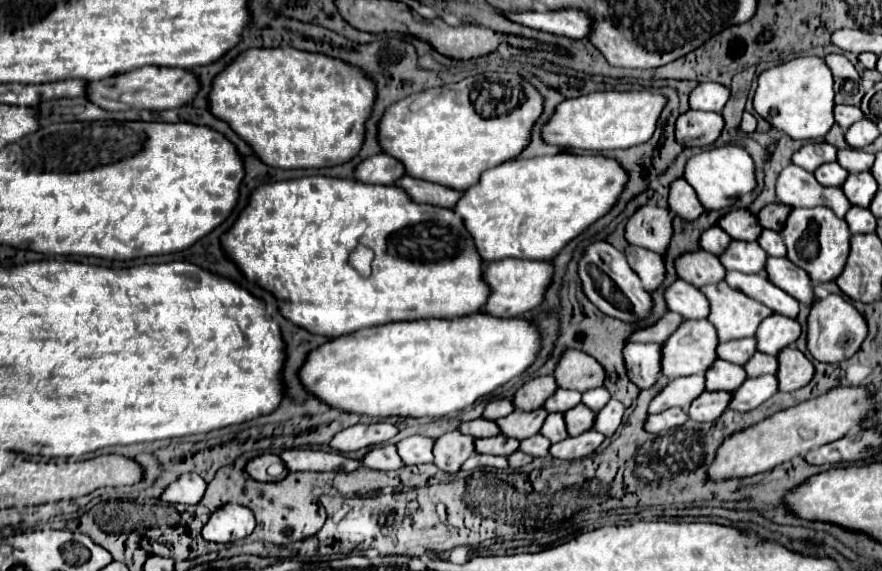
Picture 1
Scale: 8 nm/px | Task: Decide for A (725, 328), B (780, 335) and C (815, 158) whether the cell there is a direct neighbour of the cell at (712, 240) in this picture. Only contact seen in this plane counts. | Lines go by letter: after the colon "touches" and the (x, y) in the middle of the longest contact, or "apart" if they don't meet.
A: apart
B: apart
C: apart

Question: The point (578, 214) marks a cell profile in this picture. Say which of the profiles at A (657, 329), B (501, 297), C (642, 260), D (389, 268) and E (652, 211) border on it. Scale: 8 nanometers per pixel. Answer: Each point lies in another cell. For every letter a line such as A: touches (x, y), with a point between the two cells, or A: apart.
A: apart
B: touches (518, 258)
C: apart
D: touches (469, 234)
E: apart

